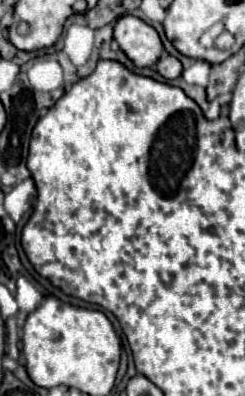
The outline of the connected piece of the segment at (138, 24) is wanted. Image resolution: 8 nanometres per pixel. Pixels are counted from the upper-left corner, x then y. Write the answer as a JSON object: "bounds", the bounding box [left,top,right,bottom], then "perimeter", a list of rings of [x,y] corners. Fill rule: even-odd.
{"bounds":[113,16,163,68],"perimeter":[[[121,16],[115,22],[113,38],[119,42],[121,50],[133,60],[137,68],[153,66],[163,52],[157,30],[137,16]]]}

